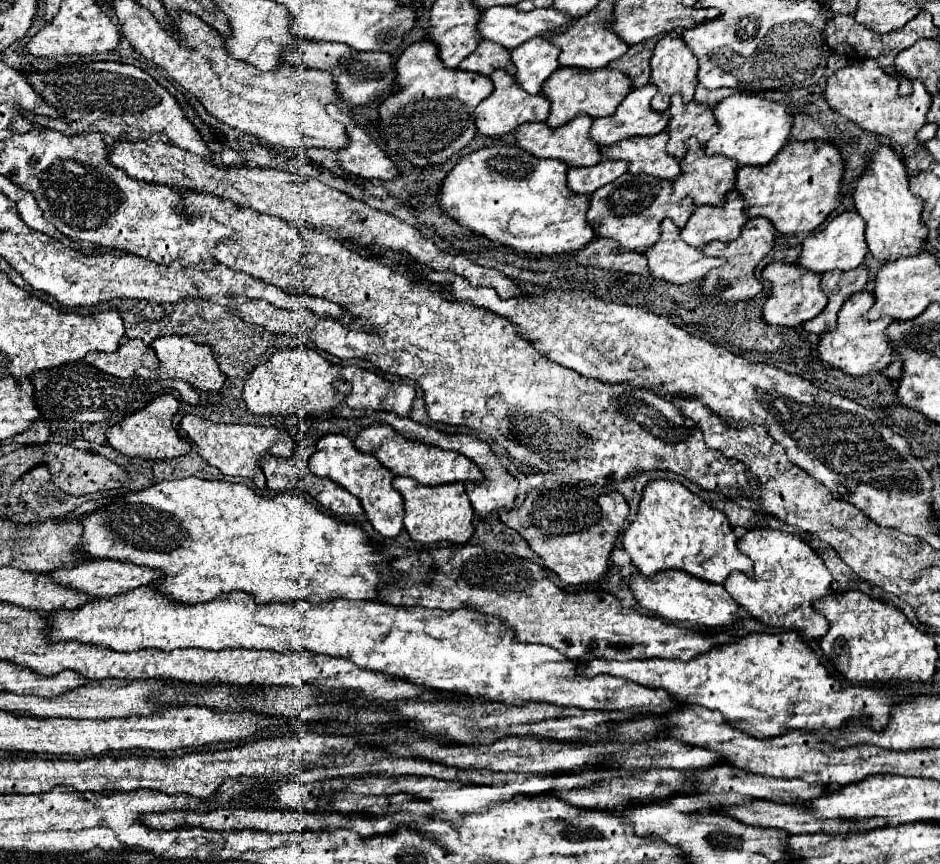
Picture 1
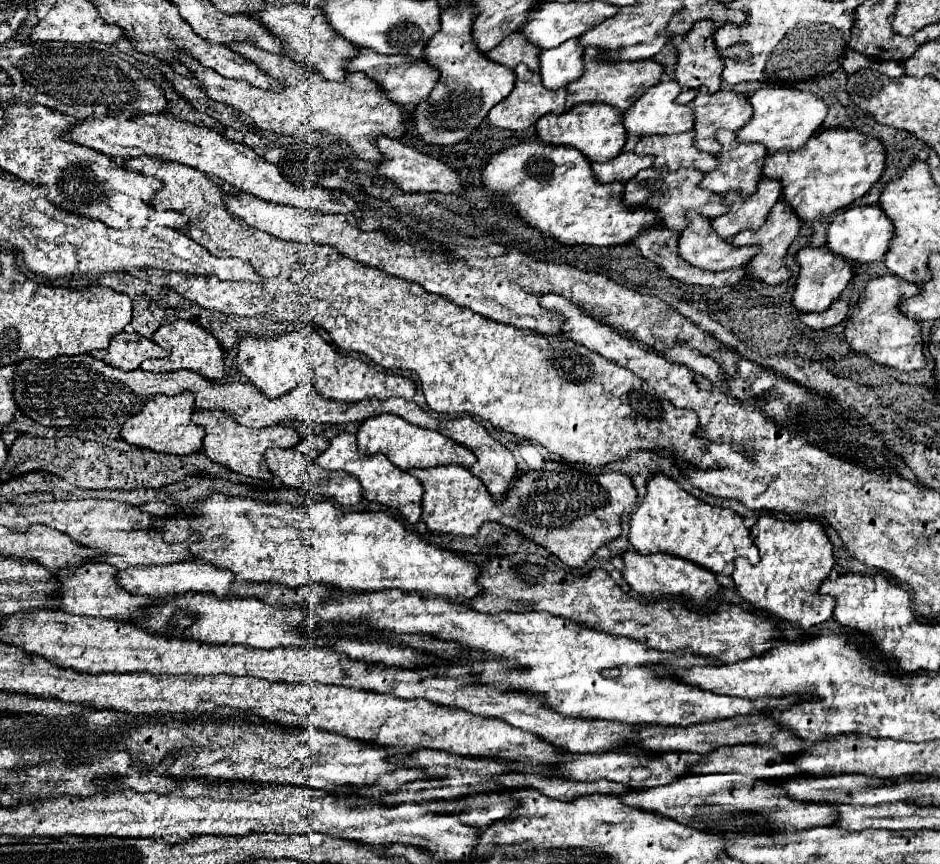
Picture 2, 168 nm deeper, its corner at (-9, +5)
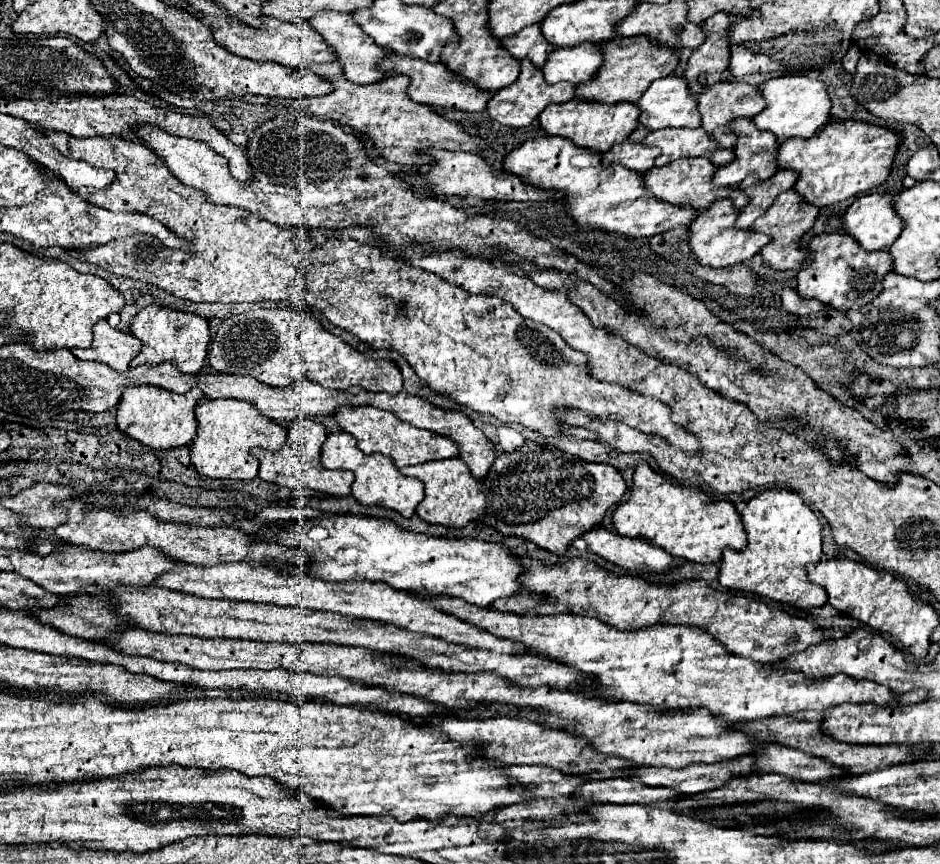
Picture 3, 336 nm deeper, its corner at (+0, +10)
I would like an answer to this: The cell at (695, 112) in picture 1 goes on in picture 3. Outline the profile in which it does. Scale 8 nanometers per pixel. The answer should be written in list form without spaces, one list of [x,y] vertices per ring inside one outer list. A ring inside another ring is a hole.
[[[718,82],[718,84],[706,86],[704,90],[706,92],[702,92],[700,98],[698,98],[702,128],[706,132],[710,132],[710,136],[714,136],[714,142],[720,148],[732,148],[734,142],[736,142],[736,136],[730,132],[728,124],[734,118],[754,118],[760,110],[764,110],[766,102],[760,96],[758,86],[750,86],[750,84],[744,84],[744,82]]]

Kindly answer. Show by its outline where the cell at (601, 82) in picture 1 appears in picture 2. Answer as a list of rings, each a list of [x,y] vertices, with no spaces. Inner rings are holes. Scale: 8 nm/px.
[[[595,47],[585,49],[585,73],[579,81],[567,87],[567,109],[579,103],[609,103],[621,111],[627,111],[649,87],[657,85],[665,67],[653,59],[645,61],[615,61],[603,57],[603,53]]]

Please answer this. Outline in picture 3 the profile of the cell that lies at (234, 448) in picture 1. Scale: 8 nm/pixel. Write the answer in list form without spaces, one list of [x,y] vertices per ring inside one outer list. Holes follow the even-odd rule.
[[[202,398],[196,404],[194,414],[198,420],[198,434],[190,446],[190,460],[194,468],[208,478],[256,478],[258,460],[250,456],[250,450],[254,446],[260,446],[264,450],[278,450],[286,440],[286,430],[274,420],[260,416],[250,402]]]

